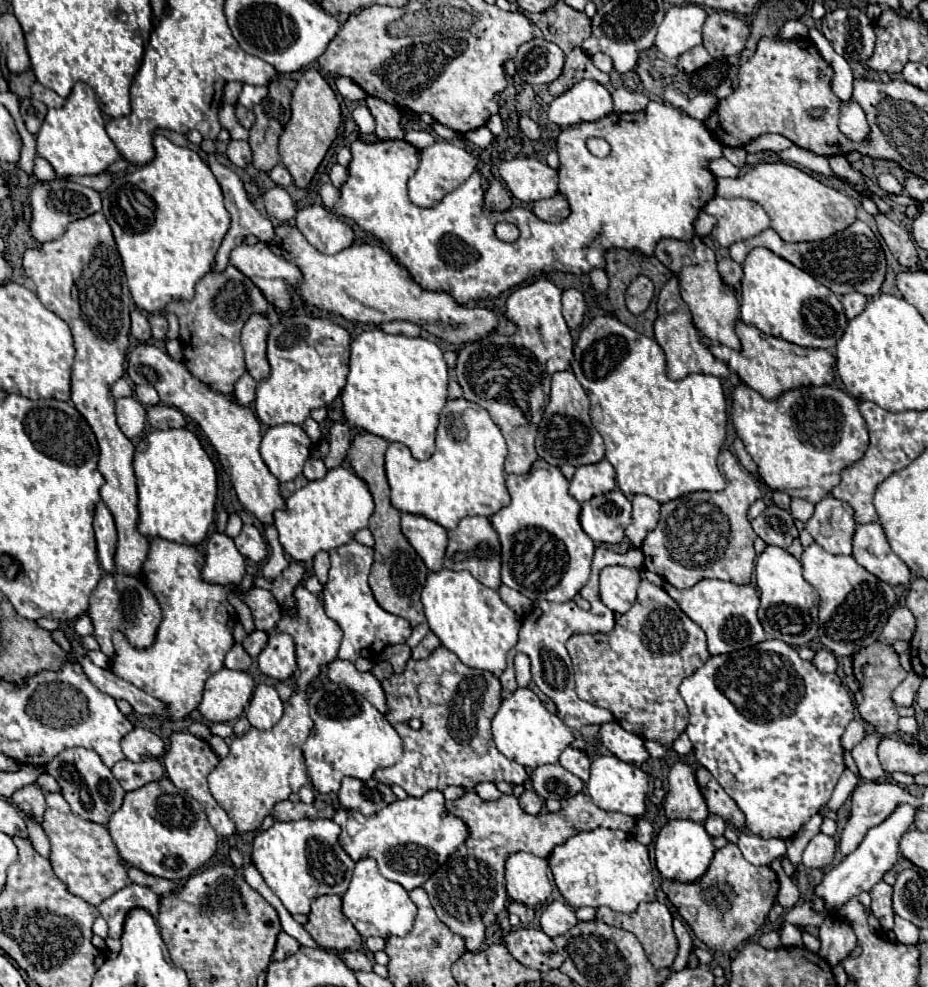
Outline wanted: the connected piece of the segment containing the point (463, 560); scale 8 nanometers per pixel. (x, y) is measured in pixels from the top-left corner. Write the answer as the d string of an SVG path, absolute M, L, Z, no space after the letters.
M465 517L459 521L455 529L449 531L449 547L445 553L445 567L451 571L469 571L477 581L491 589L499 589L501 585L501 547L495 529L491 527L487 517Z

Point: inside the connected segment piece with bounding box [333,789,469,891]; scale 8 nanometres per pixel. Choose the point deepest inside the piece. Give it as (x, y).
(411, 838)

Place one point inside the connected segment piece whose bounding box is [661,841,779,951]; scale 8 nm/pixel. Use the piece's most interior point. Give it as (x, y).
(726, 906)

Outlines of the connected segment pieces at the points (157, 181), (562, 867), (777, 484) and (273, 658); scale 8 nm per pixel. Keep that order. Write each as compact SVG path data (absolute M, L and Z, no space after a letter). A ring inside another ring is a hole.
M163 135L153 139L155 159L141 169L133 169L117 177L103 191L103 213L113 229L117 249L121 253L123 271L129 291L139 309L147 313L161 313L173 299L191 299L195 295L195 283L215 263L217 249L229 231L231 217L223 205L223 191L217 183L211 167L189 147L173 145Z
M591 829L591 831L577 831L565 843L557 845L549 857L549 865L557 883L557 889L565 897L571 907L601 907L607 905L615 911L635 911L641 901L655 901L655 887L651 875L651 861L649 851L643 843L639 843L633 835L619 831L619 829Z
M739 383L737 387L733 387L733 393L731 393L731 419L735 425L737 437L743 441L747 453L757 463L765 483L773 491L777 489L777 491L789 493L791 497L807 499L811 503L817 503L819 499L827 497L831 489L839 483L839 471L859 461L869 447L869 435L865 429L865 421L857 409L857 401L849 393L831 385L801 385L789 391L783 391L777 399L769 401L761 397L757 391L753 391L751 387L747 387L745 383ZM749 439L801 439L801 441L785 443L787 445L787 451L785 451L783 447L777 447L775 441L755 443Z
M271 633L265 649L257 657L259 669L273 679L287 679L295 673L295 641L289 633Z

